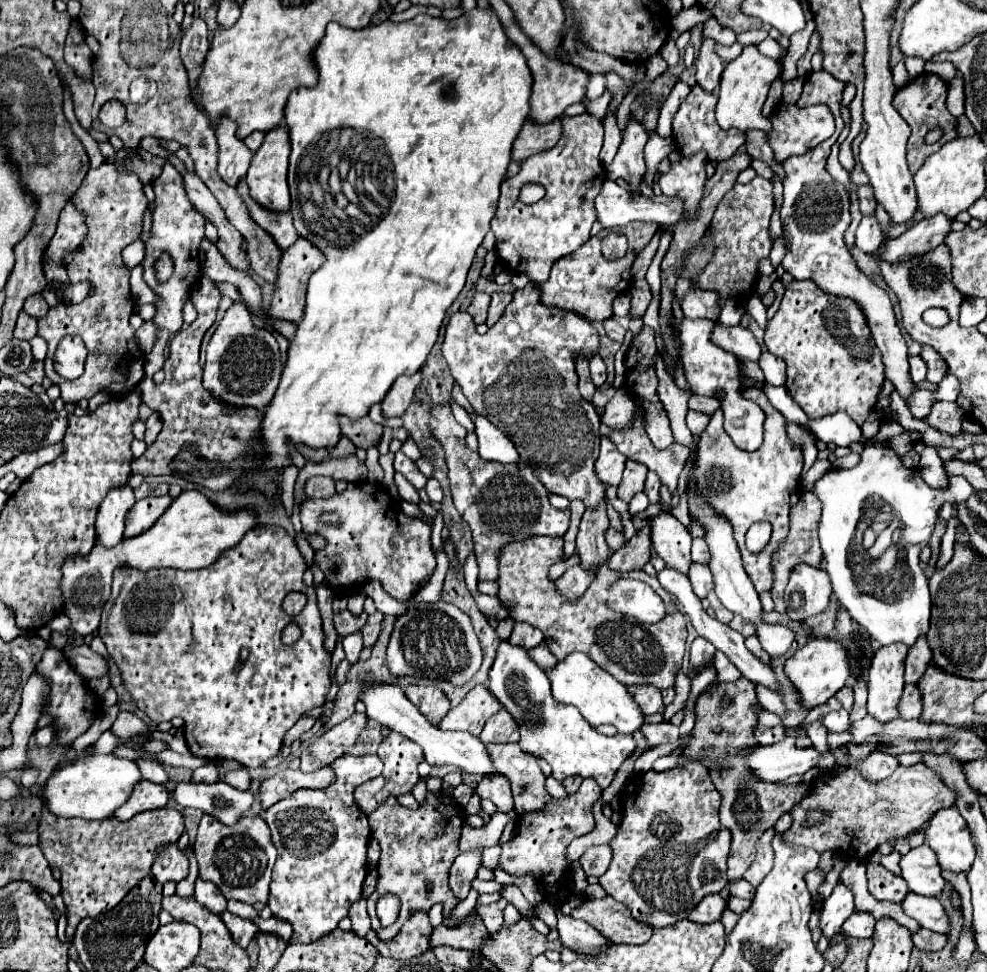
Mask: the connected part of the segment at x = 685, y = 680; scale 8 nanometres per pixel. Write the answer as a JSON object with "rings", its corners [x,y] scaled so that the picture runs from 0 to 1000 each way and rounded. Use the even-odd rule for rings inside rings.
{"rings":[[[689,689],[686,693],[686,701],[684,701],[684,713],[686,713],[686,715],[684,715],[684,721],[682,721],[682,723],[674,729],[674,734],[672,734],[672,742],[674,742],[674,744],[680,742],[682,734],[686,734],[686,731],[693,728],[699,710],[699,699],[691,691],[691,689]]]}

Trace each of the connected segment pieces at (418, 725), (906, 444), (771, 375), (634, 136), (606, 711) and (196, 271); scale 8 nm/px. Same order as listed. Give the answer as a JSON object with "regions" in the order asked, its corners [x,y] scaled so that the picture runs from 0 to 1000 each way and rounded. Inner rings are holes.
{"regions":[[[[384,705],[384,707],[372,707],[366,713],[366,721],[372,727],[372,736],[374,740],[404,752],[408,756],[412,756],[416,762],[422,762],[431,775],[431,779],[435,781],[437,789],[463,789],[463,791],[471,791],[473,795],[481,795],[481,797],[491,797],[491,795],[502,795],[497,781],[493,779],[493,771],[487,764],[485,758],[477,756],[477,754],[465,754],[465,752],[447,752],[443,748],[439,748],[435,742],[431,742],[431,738],[425,734],[425,729],[420,729],[420,725],[416,725],[408,713],[408,709],[400,707],[400,705]]],[[[920,442],[912,449],[902,451],[900,461],[914,470],[924,462],[925,456],[929,454],[933,454],[933,448],[929,443]]],[[[773,363],[771,371],[769,371],[773,384],[775,384],[775,394],[781,394],[781,396],[793,396],[795,394],[795,386],[797,386],[797,376],[793,373],[793,369],[785,367],[783,363]]],[[[639,116],[635,120],[629,151],[621,168],[615,172],[615,184],[631,182],[639,188],[641,194],[647,194],[647,184],[653,180],[653,166],[651,166],[653,147],[656,147],[656,135],[649,129],[649,124]]],[[[593,672],[574,674],[572,680],[564,682],[562,688],[554,690],[554,697],[558,699],[562,721],[583,725],[599,748],[621,746],[627,754],[643,754],[653,744],[651,731],[641,715],[635,711],[635,707],[627,703],[619,692],[603,684],[603,680],[599,680]]],[[[173,168],[165,170],[165,178],[157,184],[155,188],[155,197],[157,197],[157,215],[155,215],[155,231],[153,231],[153,244],[147,248],[147,266],[143,269],[145,273],[145,287],[147,291],[163,306],[163,312],[159,314],[159,324],[155,326],[155,330],[161,334],[161,349],[155,357],[155,361],[147,367],[147,386],[155,388],[155,384],[159,384],[165,378],[165,359],[171,351],[171,347],[175,347],[183,334],[185,334],[185,312],[191,303],[191,299],[196,297],[196,293],[204,287],[204,260],[202,260],[202,250],[206,246],[208,240],[208,223],[194,211],[187,192],[185,192],[185,184],[179,178],[179,174]],[[163,258],[173,260],[175,269],[177,269],[177,279],[173,283],[173,287],[165,293],[161,293],[157,289],[157,264],[161,264]]]]}

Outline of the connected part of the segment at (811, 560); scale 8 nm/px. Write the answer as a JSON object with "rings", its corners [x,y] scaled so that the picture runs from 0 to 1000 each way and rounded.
{"rings":[[[814,507],[814,509],[812,509],[812,515],[801,524],[801,532],[799,532],[801,542],[799,542],[799,548],[797,548],[797,552],[791,557],[789,565],[783,569],[783,579],[781,579],[783,594],[785,594],[781,612],[783,612],[785,629],[789,629],[789,631],[795,631],[795,627],[791,627],[793,608],[795,608],[795,602],[797,602],[799,592],[801,592],[801,587],[805,585],[805,581],[810,581],[810,579],[818,579],[818,581],[822,581],[822,583],[832,583],[834,571],[832,571],[830,555],[828,555],[830,532],[832,532],[832,515],[830,515],[826,509],[816,509],[816,507]]]}

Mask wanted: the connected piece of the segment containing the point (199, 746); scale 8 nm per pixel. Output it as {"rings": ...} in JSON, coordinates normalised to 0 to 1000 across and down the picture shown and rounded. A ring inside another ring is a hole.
{"rings":[[[281,540],[258,542],[248,548],[236,565],[220,575],[218,583],[198,587],[175,583],[151,587],[117,585],[114,608],[104,624],[100,655],[121,686],[137,725],[155,744],[161,746],[175,738],[187,742],[187,762],[198,779],[236,781],[252,791],[266,789],[268,783],[283,777],[287,756],[307,736],[329,725],[335,707],[335,672],[327,666],[329,651],[319,606],[307,600],[309,585],[311,579],[297,552]],[[293,608],[311,612],[311,622],[299,635],[287,627],[287,616]],[[293,641],[305,647],[305,655],[297,664],[285,659],[285,651]]]}

